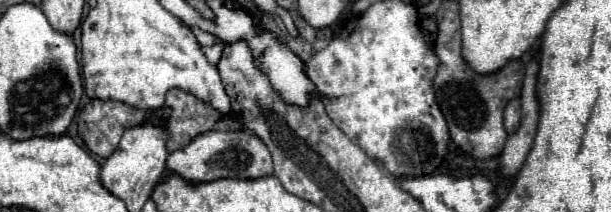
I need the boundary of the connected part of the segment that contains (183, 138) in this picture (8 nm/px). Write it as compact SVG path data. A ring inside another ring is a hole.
M177 87L167 93L165 105L173 109L171 119L163 123L169 131L169 141L167 141L169 153L183 149L197 135L211 131L215 121L221 117L219 111L211 109L207 103L199 101L195 95Z

